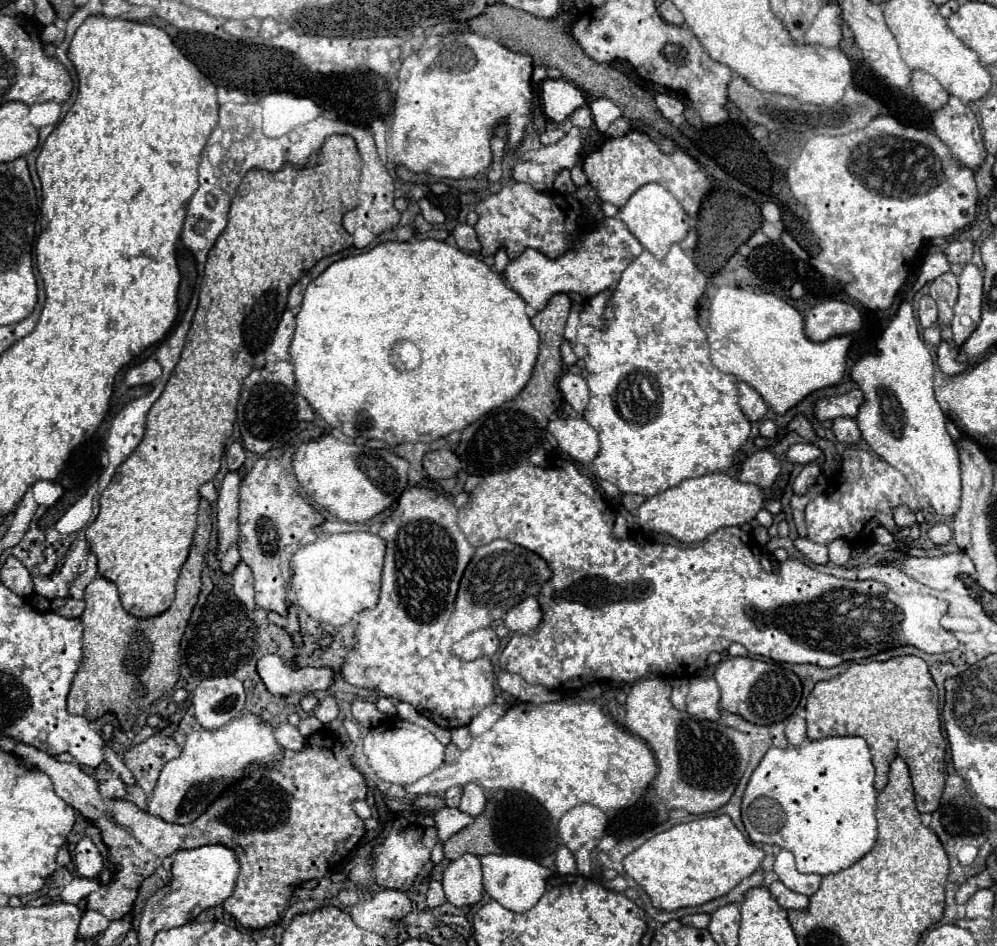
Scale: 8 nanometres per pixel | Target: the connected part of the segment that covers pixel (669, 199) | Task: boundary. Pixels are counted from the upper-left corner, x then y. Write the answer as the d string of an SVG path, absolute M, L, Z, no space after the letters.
M655 182L639 188L627 200L627 204L623 208L619 208L617 218L623 220L627 224L627 228L631 230L631 234L643 244L643 248L649 250L657 258L663 258L669 252L671 244L681 242L691 228L691 218L687 216L687 212L679 204L679 200L667 188L663 188L661 184L655 184Z

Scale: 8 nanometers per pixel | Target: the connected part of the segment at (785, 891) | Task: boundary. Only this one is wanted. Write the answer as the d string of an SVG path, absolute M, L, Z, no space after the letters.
M779 880L769 886L769 892L771 892L771 896L773 896L783 908L787 908L787 910L789 910L789 908L803 910L803 908L807 908L807 904L809 904L809 898L807 898L807 896L789 890L789 888L787 888L783 882L779 882Z

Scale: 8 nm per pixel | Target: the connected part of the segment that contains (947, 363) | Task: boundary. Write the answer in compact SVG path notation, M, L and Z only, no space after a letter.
M941 342L941 344L939 344L939 348L937 348L937 366L941 368L941 372L943 372L943 374L947 374L947 376L953 376L953 374L963 372L963 370L967 368L967 364L957 362L953 354L949 356L949 352L951 352L951 350L945 350L945 348L943 348L943 344L949 344L949 342Z

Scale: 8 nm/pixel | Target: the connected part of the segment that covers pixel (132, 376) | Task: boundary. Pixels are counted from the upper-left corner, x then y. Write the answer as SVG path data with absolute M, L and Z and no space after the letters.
M153 358L130 367L125 374L124 383L129 387L151 384L161 376L161 366Z

